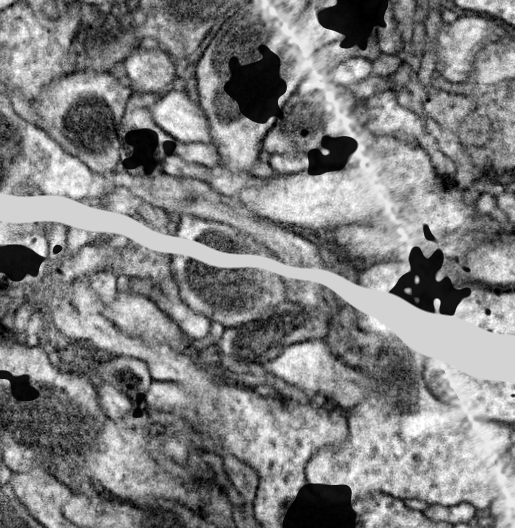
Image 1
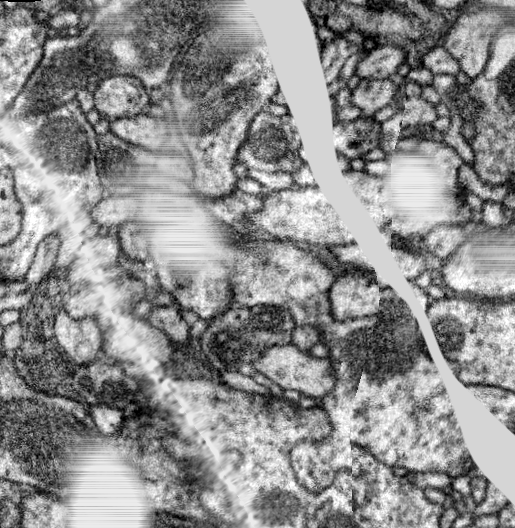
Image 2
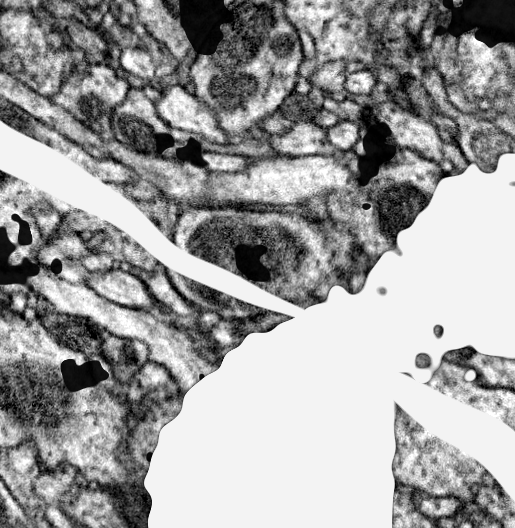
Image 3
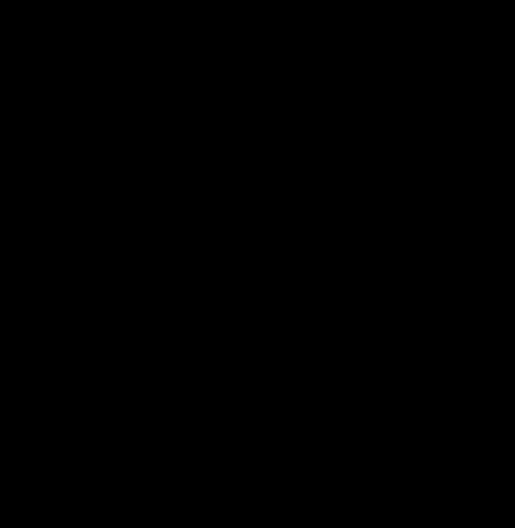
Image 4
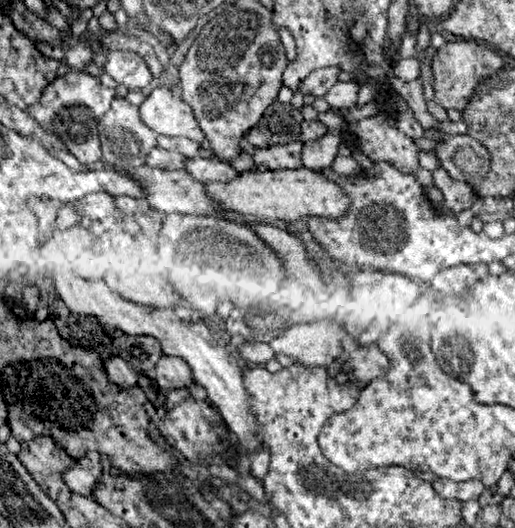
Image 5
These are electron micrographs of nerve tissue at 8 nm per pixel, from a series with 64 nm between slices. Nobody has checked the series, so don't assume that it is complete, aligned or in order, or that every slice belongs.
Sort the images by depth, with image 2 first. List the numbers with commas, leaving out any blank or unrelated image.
2, 1, 5, 3

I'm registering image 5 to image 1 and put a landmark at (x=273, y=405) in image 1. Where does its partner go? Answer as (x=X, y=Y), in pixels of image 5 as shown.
(x=283, y=381)

